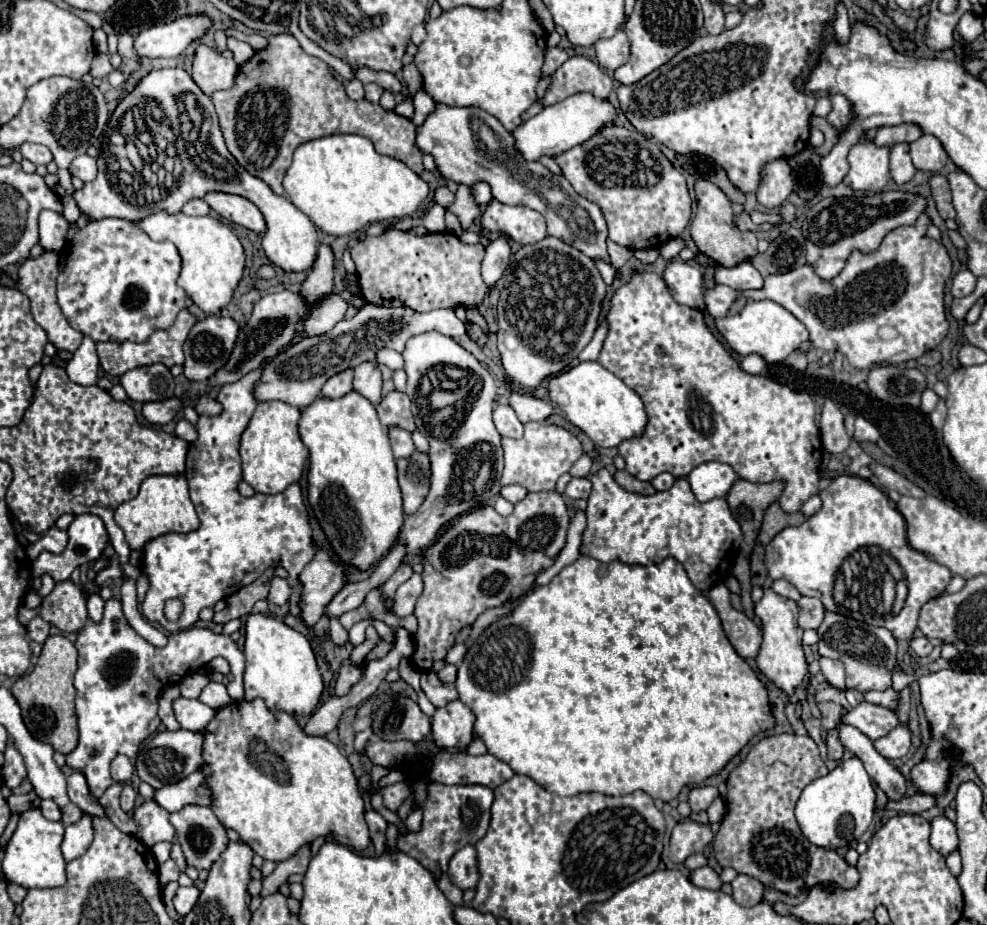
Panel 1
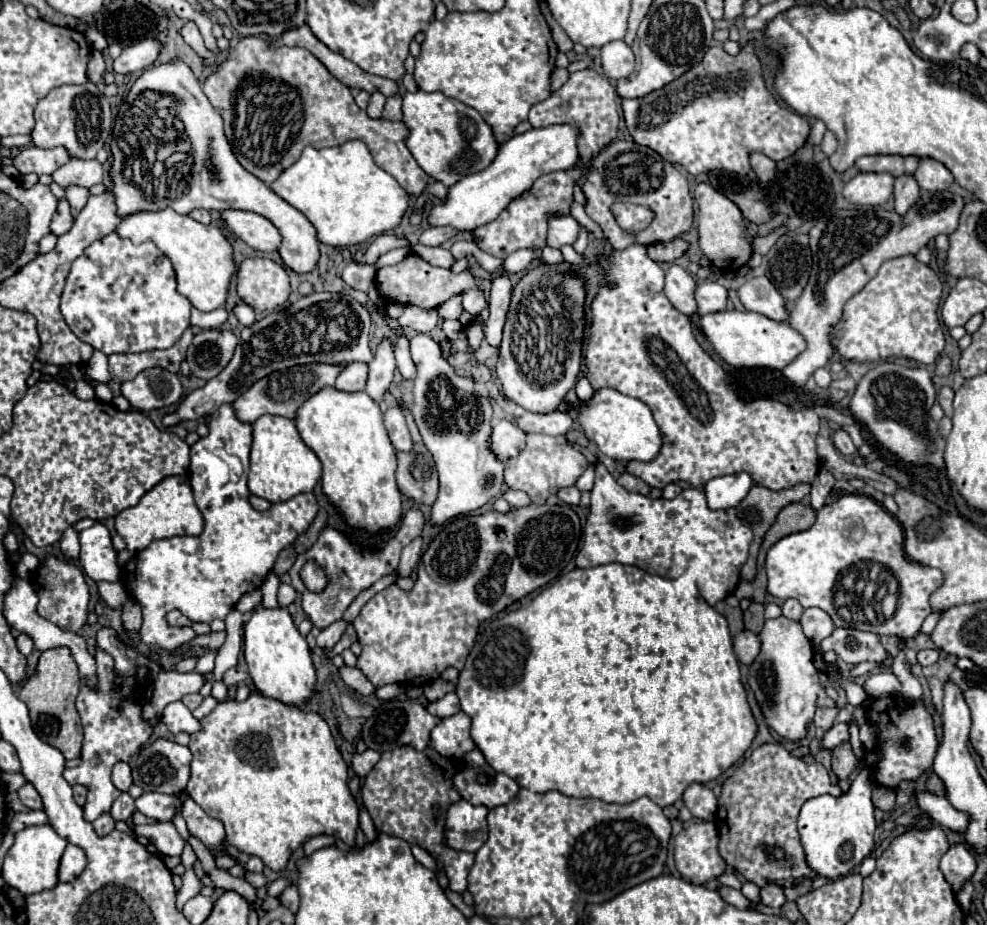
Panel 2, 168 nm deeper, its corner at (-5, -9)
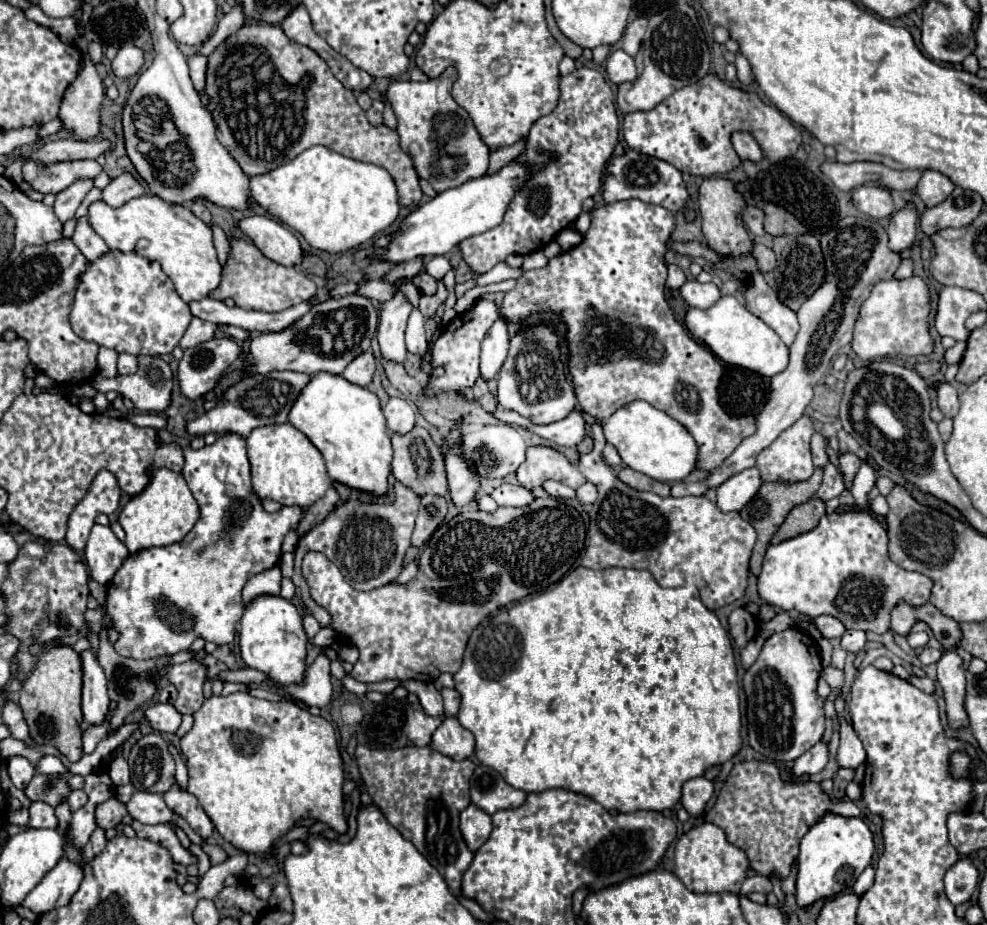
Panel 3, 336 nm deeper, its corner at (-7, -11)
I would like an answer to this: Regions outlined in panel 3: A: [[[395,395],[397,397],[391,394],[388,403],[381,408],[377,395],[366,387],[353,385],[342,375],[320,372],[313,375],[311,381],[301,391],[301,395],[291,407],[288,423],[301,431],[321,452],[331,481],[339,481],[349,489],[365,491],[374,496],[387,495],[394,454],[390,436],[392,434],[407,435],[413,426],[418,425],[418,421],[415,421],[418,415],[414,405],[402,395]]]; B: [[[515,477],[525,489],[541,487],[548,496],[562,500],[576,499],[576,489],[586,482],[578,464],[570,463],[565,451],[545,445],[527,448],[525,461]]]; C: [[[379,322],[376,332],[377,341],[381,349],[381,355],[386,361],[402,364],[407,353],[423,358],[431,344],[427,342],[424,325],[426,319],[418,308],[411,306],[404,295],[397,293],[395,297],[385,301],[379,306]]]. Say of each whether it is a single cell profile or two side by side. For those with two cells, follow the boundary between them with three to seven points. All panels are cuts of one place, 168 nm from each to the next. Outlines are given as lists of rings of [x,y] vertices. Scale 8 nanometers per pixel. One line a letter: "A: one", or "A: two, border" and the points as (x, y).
A: two, border (382, 408), (386, 428), (391, 434)
B: two, border (542, 488), (542, 485), (547, 480), (552, 479), (563, 482), (575, 490)
C: two, border (414, 308), (407, 317), (403, 335), (408, 352)

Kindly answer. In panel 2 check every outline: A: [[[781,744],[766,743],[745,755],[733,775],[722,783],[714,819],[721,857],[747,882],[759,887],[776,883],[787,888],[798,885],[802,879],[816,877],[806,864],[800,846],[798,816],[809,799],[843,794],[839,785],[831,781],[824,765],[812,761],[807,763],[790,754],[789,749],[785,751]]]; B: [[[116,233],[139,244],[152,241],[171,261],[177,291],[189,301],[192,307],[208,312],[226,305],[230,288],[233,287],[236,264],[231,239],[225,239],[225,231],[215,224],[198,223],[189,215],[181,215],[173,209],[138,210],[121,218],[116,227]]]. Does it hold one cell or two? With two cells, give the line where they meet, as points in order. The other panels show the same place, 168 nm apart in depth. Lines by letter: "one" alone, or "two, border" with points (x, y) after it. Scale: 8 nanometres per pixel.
A: one
B: one

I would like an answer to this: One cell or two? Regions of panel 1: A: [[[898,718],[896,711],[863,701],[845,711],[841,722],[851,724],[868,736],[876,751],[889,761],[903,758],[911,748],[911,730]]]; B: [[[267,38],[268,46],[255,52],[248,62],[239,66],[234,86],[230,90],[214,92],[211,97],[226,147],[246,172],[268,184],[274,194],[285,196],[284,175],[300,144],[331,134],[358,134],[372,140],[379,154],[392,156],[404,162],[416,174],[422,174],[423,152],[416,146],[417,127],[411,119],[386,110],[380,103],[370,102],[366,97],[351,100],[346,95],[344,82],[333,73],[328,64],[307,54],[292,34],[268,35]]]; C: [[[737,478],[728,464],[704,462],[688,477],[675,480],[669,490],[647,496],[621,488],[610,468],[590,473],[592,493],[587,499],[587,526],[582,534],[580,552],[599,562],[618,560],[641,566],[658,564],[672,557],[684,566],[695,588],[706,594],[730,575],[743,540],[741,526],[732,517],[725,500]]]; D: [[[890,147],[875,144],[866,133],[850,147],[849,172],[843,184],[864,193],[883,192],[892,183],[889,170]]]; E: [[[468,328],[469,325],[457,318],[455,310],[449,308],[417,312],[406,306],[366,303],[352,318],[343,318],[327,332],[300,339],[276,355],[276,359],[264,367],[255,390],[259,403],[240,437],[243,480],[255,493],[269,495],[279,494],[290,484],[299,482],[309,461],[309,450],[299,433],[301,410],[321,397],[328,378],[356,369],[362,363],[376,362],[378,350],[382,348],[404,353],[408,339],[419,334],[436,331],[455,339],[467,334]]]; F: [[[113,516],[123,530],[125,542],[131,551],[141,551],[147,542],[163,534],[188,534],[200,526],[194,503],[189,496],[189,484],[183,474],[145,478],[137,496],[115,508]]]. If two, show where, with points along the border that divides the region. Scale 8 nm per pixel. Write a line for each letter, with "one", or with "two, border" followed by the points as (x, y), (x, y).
A: two, border (901, 723), (886, 735), (882, 735), (873, 741)
B: one
C: two, border (687, 477), (689, 488), (700, 501), (708, 501), (715, 497), (724, 498)
D: one
E: two, border (259, 403), (271, 399), (280, 399), (300, 410)
F: one

